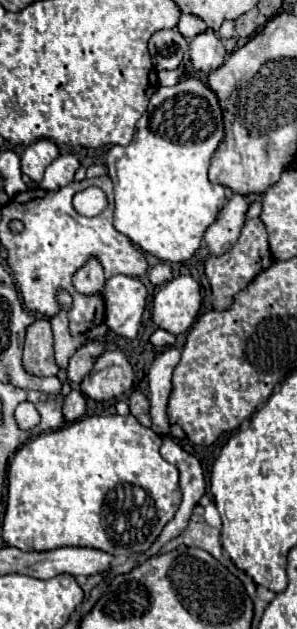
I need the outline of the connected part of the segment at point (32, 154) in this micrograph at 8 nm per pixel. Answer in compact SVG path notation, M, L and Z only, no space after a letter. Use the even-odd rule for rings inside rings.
M38 140L30 144L24 154L20 156L22 160L22 172L30 176L32 180L42 180L46 166L58 156L58 146L52 140Z

